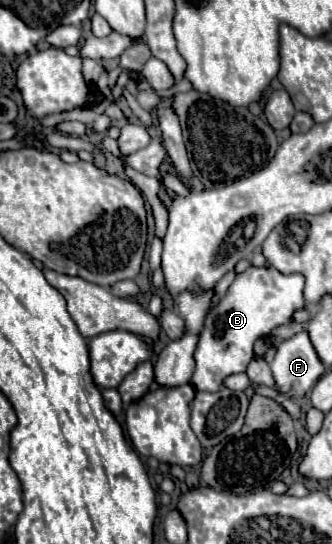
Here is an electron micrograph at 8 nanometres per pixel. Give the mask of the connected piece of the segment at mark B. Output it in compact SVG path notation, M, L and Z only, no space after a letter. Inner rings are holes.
M247 267L235 277L227 293L219 299L215 307L209 309L205 317L203 331L195 349L195 373L191 385L199 391L219 391L221 381L231 373L243 373L251 363L253 345L261 337L269 337L271 331L279 325L291 323L295 311L303 309L305 277L301 273L279 273L275 267Z

